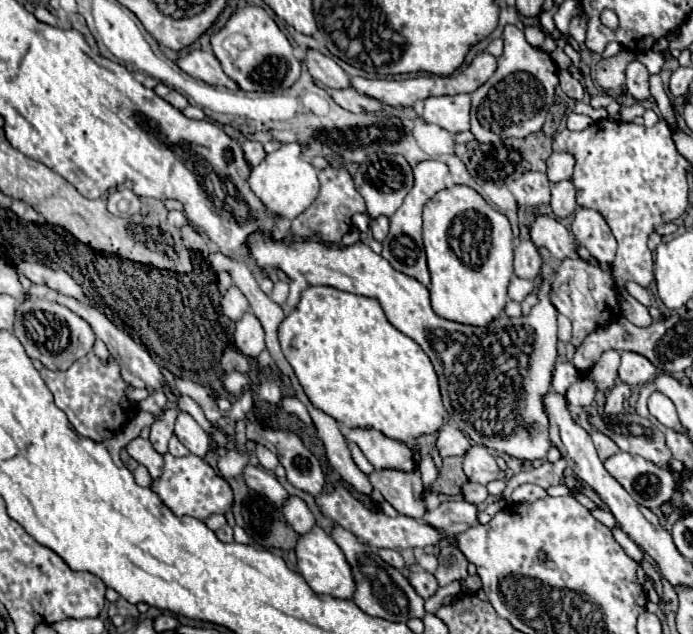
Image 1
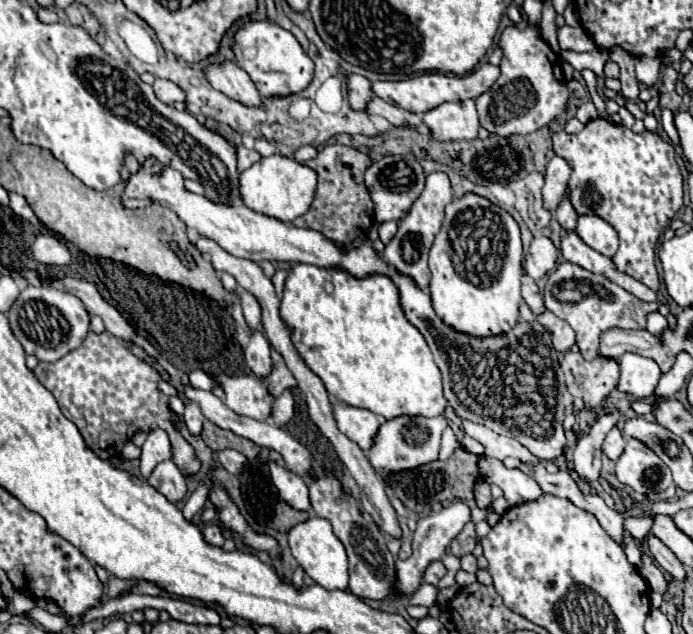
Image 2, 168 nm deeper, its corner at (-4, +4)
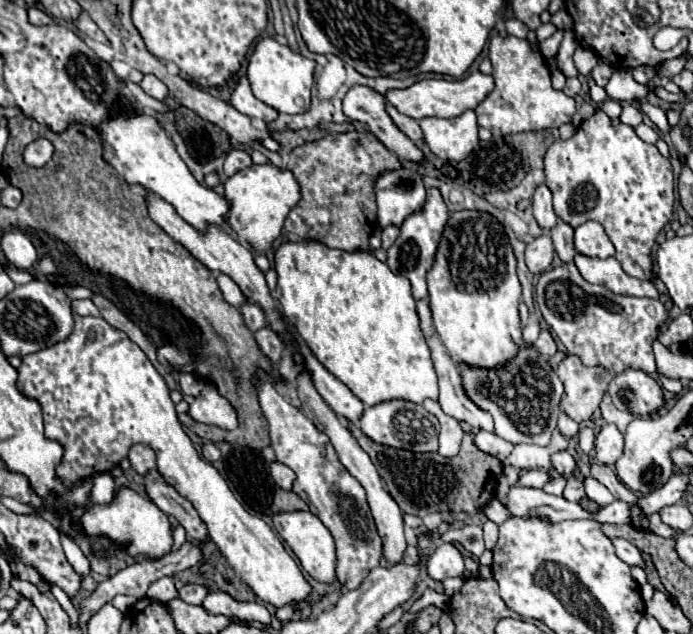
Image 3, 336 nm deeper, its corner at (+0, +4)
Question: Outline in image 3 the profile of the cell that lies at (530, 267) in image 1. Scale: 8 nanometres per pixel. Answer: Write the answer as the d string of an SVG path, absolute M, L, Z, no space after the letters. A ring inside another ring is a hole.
M543 234L539 238L533 238L525 250L525 264L527 264L529 272L543 274L545 270L549 270L553 254L555 254L555 248L553 248L553 242L549 236Z

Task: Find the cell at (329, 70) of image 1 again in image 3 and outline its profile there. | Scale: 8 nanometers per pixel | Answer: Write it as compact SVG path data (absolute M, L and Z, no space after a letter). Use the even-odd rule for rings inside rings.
M363 84L353 86L343 98L343 112L351 120L367 124L369 132L375 134L399 158L413 162L423 160L421 150L393 124L385 112L385 98L377 90Z

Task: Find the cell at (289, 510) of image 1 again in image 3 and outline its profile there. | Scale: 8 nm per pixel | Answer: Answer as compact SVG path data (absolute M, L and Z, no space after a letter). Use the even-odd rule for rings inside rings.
M275 462L271 464L271 476L275 480L277 486L281 486L283 490L291 490L293 488L293 482L295 482L295 474L291 468L287 468L285 464L281 462Z

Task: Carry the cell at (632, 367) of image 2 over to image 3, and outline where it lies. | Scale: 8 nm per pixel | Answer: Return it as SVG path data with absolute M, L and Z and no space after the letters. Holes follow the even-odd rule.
M627 368L621 374L617 374L609 384L609 394L613 398L613 404L619 410L629 410L631 414L645 416L645 414L651 414L663 406L663 390L657 384L657 380L651 378L649 374L645 374L643 370L637 370L637 368Z

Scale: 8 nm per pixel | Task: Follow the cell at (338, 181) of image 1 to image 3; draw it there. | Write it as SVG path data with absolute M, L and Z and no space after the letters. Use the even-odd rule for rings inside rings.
M345 132L345 134L327 134L321 140L307 142L295 148L289 154L287 170L291 170L301 186L301 200L289 212L285 220L287 234L295 234L295 240L315 240L329 248L339 248L345 252L369 252L369 236L373 232L373 222L377 222L377 206L373 180L385 170L399 168L399 160L391 154L371 132Z

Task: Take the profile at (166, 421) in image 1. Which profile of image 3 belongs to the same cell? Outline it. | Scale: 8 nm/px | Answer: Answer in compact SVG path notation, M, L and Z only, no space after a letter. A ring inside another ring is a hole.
M135 444L131 450L129 450L129 460L131 460L131 466L139 472L139 474L145 474L147 470L155 468L155 450L151 446L145 446L145 444Z

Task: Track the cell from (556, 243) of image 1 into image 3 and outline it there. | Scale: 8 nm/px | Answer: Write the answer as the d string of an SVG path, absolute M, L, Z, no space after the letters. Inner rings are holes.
M577 252L573 258L573 264L579 268L581 276L587 282L605 284L615 294L659 298L659 292L653 286L653 282L627 276L615 258L585 258L583 254Z

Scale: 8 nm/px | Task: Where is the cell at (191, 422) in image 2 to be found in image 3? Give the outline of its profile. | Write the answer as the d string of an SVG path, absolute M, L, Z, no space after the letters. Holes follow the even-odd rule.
M207 384L201 394L189 404L189 416L203 424L215 424L227 430L233 430L237 426L237 414L229 406L225 398L219 396L217 388L213 384Z

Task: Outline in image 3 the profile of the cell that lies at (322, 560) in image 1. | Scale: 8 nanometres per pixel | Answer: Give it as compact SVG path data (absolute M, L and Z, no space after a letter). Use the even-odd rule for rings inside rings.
M281 512L273 516L273 526L279 532L279 536L289 544L289 548L299 558L303 570L323 584L333 584L337 580L335 566L337 566L337 552L335 542L329 532L329 528L311 512Z

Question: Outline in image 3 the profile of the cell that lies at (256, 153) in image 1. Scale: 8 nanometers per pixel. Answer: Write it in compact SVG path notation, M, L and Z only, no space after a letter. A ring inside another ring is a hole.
M231 150L225 158L225 174L233 176L235 172L239 172L239 170L251 166L251 164L253 162L251 162L251 156L249 156L247 150Z

